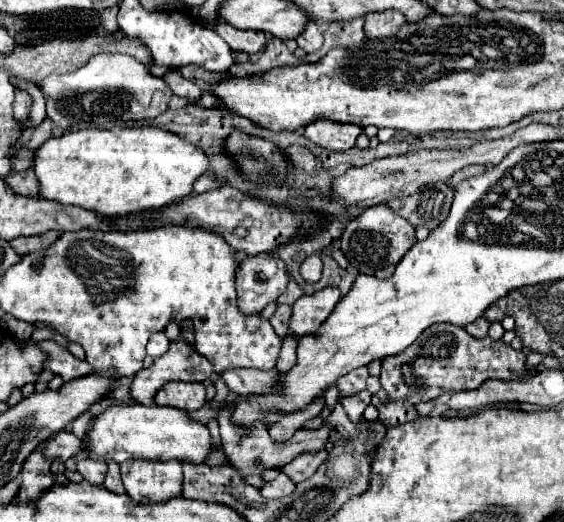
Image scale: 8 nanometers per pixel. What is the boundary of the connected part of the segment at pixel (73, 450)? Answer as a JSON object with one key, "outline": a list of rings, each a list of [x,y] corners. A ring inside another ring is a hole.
{"outline":[[[61,430],[59,434],[55,434],[55,438],[49,438],[41,448],[43,448],[43,452],[47,452],[47,456],[61,458],[65,462],[81,452],[83,440],[79,440],[73,432]]]}

